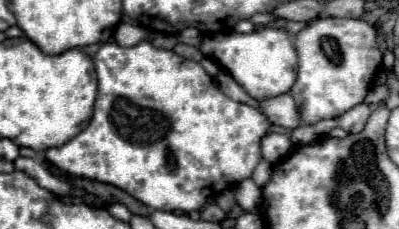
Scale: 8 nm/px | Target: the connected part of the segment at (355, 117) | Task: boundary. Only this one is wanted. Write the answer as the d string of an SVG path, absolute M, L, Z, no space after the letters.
M358 104L358 106L350 108L346 114L338 116L338 118L324 120L322 130L324 132L330 132L332 128L338 126L338 128L350 132L350 134L356 134L356 132L360 132L366 126L366 120L368 120L370 114L372 114L372 106L370 104Z

